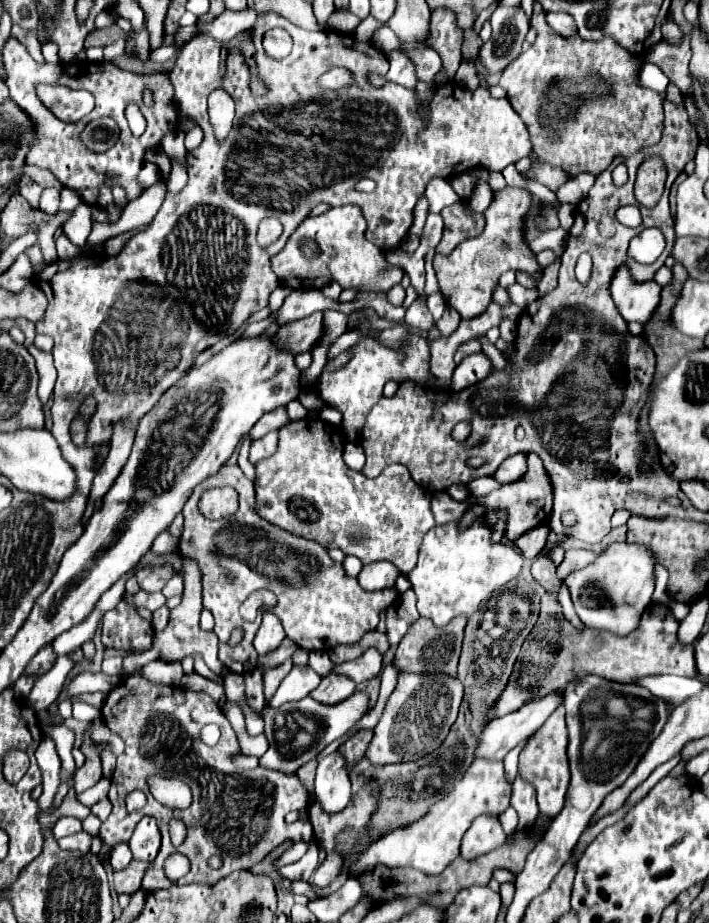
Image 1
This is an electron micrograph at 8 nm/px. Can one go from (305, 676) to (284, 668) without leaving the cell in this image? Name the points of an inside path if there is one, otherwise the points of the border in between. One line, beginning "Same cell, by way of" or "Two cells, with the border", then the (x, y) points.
Two cells, with the border (267, 704), (275, 696), (281, 681), (283, 681), (294, 666)

